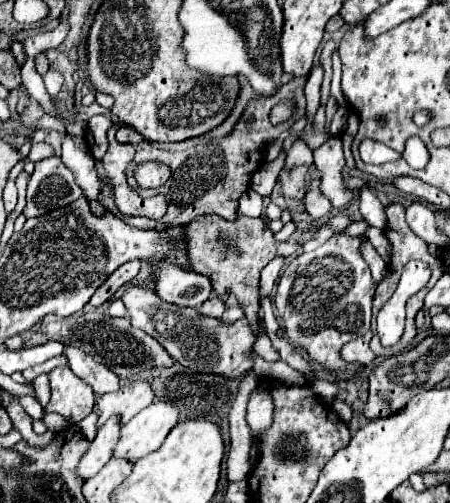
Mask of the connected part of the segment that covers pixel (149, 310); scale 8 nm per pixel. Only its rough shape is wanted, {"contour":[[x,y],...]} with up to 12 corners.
{"contour":[[129,283],[131,325],[187,369],[233,379],[253,367],[247,319],[221,325]]}

